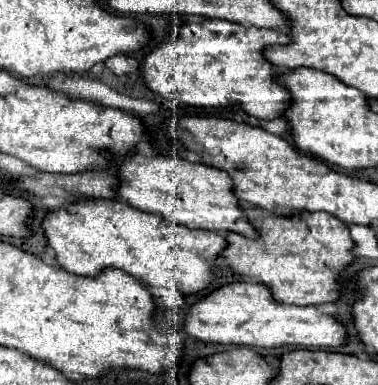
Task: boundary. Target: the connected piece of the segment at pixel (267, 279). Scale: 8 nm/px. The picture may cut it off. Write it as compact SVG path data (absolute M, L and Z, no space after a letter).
M239 202L239 208L243 208L243 214L247 216L247 220L251 220L251 226L257 230L257 236L247 238L239 236L237 232L229 232L225 238L227 248L219 256L221 266L231 268L235 274L243 278L249 278L249 282L265 284L271 290L273 298L281 304L307 306L319 302L333 302L341 296L341 272L343 266L347 266L353 260L349 252L353 240L349 236L347 226L341 220L337 220L327 212L295 212L293 216L283 216L265 208L257 208L247 202Z

